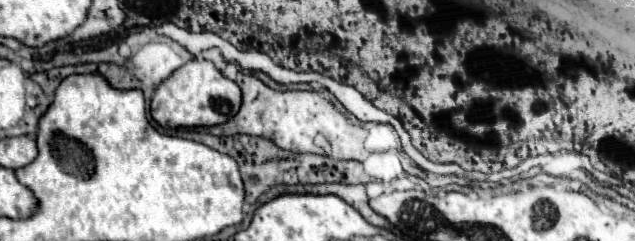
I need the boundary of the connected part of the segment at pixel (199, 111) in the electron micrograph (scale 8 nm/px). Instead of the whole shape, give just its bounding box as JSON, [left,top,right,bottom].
[150,59,242,127]

